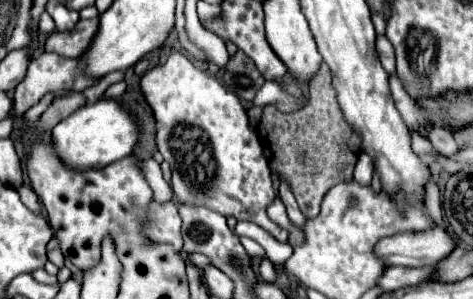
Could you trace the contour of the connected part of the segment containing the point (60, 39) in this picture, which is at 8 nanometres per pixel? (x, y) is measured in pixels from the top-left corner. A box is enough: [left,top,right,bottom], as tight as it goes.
[45,16,99,56]

